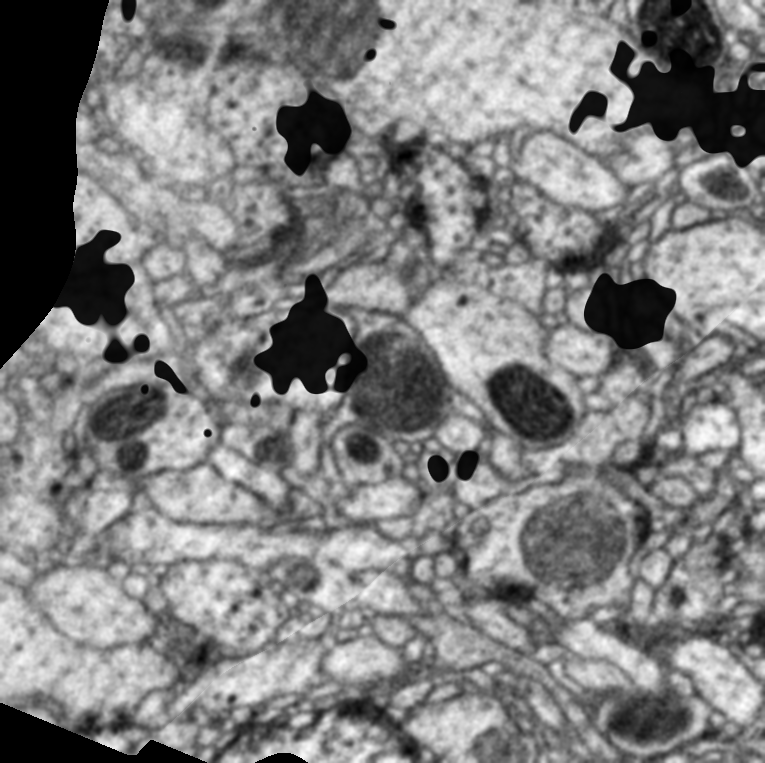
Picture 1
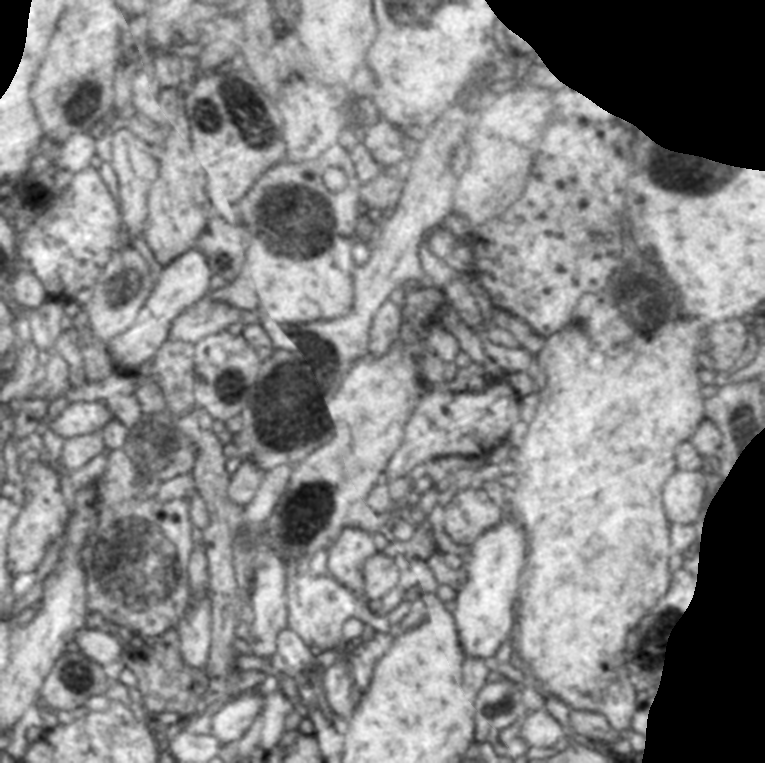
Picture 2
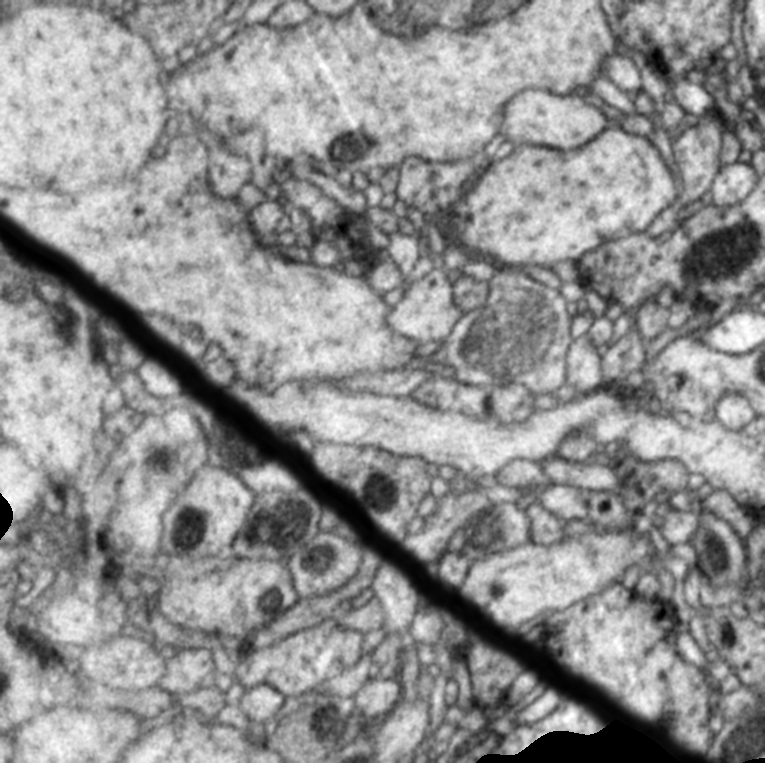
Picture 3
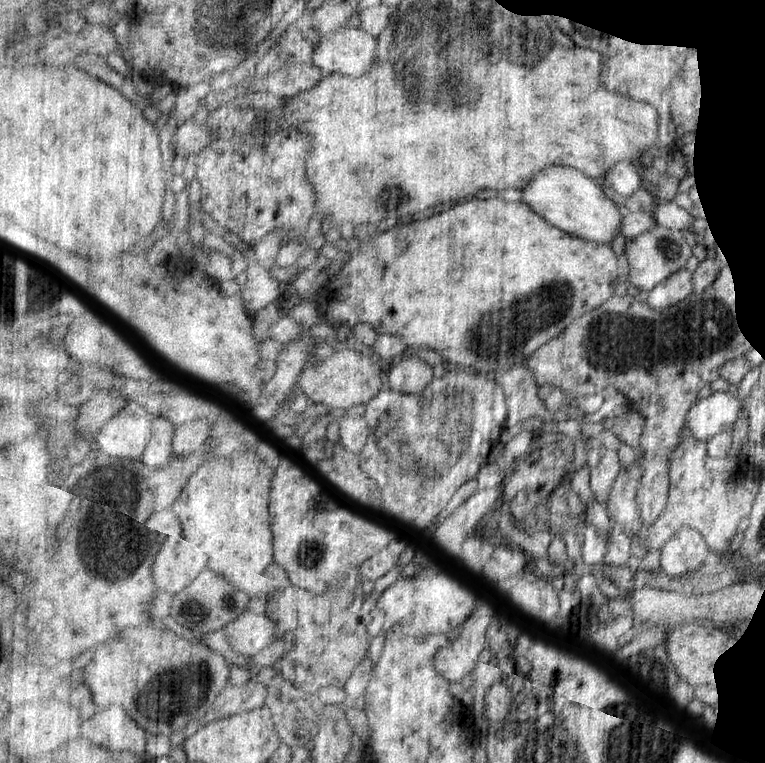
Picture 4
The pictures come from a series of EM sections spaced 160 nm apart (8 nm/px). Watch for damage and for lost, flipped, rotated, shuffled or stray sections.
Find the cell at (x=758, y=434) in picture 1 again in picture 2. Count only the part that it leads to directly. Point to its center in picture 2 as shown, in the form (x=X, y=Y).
(x=186, y=748)

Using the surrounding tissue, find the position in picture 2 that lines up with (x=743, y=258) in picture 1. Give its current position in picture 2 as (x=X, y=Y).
(x=444, y=740)

